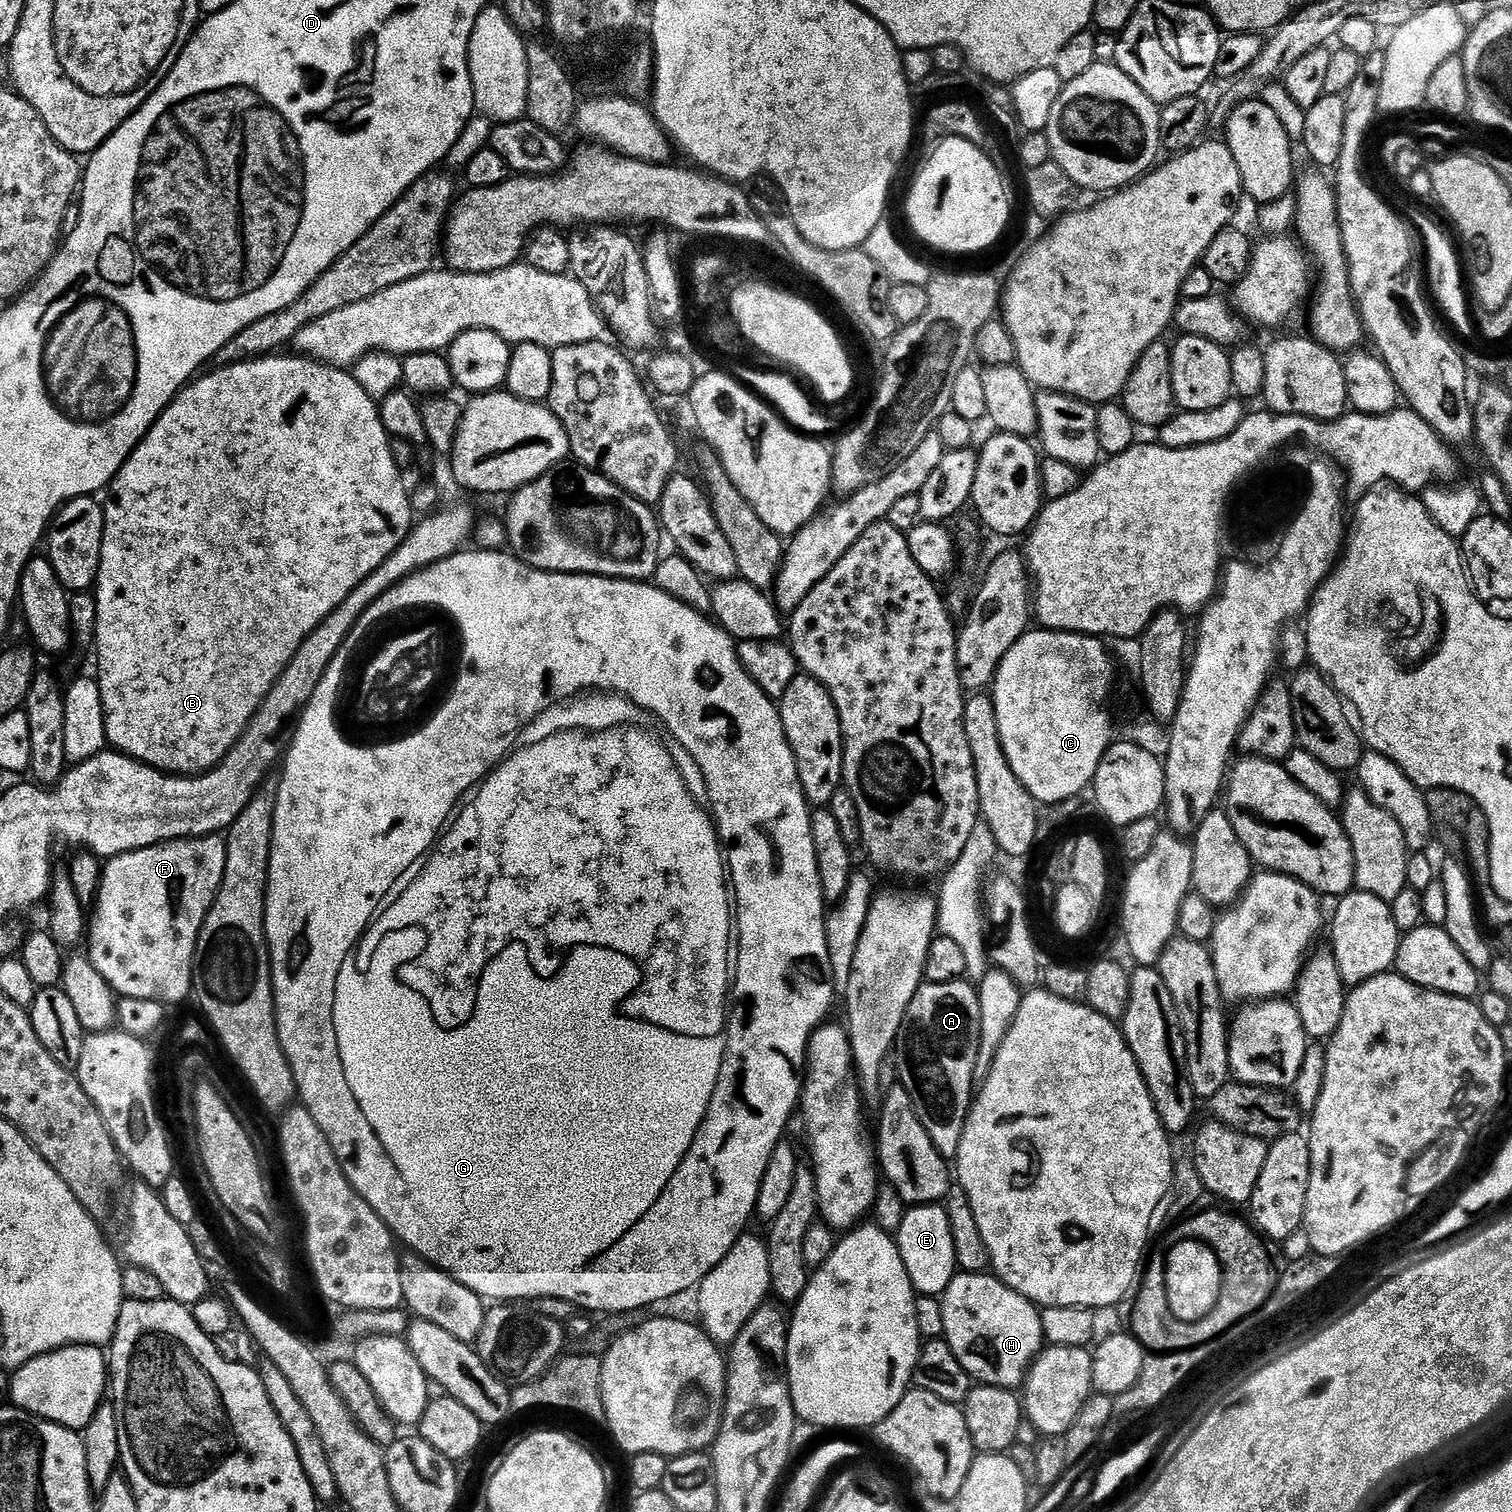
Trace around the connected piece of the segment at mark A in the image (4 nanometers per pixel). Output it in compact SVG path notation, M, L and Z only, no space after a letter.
M966 979L951 980L945 984L921 983L920 989L914 994L914 998L910 1002L910 1006L904 1015L904 1021L900 1023L900 1029L896 1035L896 1043L894 1045L894 1057L896 1056L896 1077L895 1079L906 1090L906 1094L910 1094L910 1106L914 1106L914 1114L918 1114L918 1122L922 1122L922 1126L926 1126L926 1134L930 1134L930 1142L934 1142L934 1146L938 1150L938 1154L942 1154L946 1158L952 1158L956 1155L956 1150L960 1145L964 1122L968 1117L968 1110L972 1106L974 1099L974 1084L972 1088L972 1079L978 1076L976 1070L976 1059L978 1058L978 1038L980 1037L980 1011L978 1010L978 998L976 990L972 984Z

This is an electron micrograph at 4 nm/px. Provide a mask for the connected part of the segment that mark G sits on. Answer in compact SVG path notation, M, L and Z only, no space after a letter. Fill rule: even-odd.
M504 550L468 551L457 551L455 556L448 556L408 576L386 590L382 598L367 608L362 618L358 618L354 630L350 630L346 642L342 642L330 666L326 666L322 682L318 682L291 733L292 745L288 752L286 748L283 753L284 769L280 772L280 788L275 789L276 809L272 815L268 887L264 893L264 938L266 956L270 961L276 1033L296 1079L299 1103L307 1108L314 1122L318 1122L323 1130L340 1169L352 1183L352 1189L378 1214L378 1218L382 1218L393 1237L407 1251L430 1261L435 1268L441 1268L462 1282L462 1286L474 1290L482 1298L492 1299L492 1302L534 1302L538 1298L554 1298L552 1292L560 1292L560 1298L595 1314L644 1310L647 1304L656 1304L683 1292L691 1293L745 1235L747 1228L744 1227L754 1216L762 1174L766 1174L766 1162L770 1162L774 1146L785 1139L784 1127L791 1116L793 1119L798 1108L802 1083L800 1071L806 1060L808 1037L829 1017L834 977L824 930L826 901L824 891L820 889L818 862L812 841L812 812L796 777L796 759L788 745L777 705L773 697L765 696L749 678L736 657L733 638L718 623L705 618L689 604L666 594L652 582L614 580L611 576L577 576L571 572L543 572L523 564ZM425 602L452 608L452 612L456 612L456 620L460 620L460 625L464 627L468 648L464 648L464 672L460 672L456 696L448 700L448 708L439 713L427 731L414 735L414 739L405 741L403 746L396 746L394 750L385 750L374 744L349 747L337 736L332 720L334 687L338 683L342 658L346 658L346 649L360 640L360 632L364 632L376 616L384 616L384 612L392 612L392 608L400 608L404 604ZM347 992L348 1000L343 1000L340 996ZM332 1076L340 1080L340 1100L344 1104L352 1104L352 1112L332 1113L332 1096L328 1093L332 1088Z

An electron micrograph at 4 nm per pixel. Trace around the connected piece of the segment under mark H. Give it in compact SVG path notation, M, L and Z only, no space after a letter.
M961 1271L957 1274L944 1292L940 1306L944 1327L943 1339L948 1341L950 1350L954 1350L954 1358L962 1362L962 1366L973 1381L976 1384L1019 1389L1028 1374L1028 1368L1046 1344L1042 1334L1040 1308L1010 1286L1006 1286L1001 1280L997 1280L995 1275L985 1274L983 1271Z

